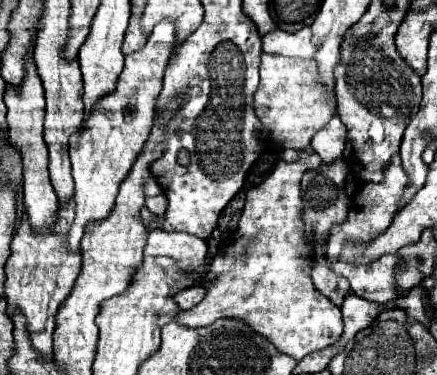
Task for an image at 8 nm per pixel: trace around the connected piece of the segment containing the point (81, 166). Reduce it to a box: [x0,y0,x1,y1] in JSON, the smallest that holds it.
[68,19,176,253]

